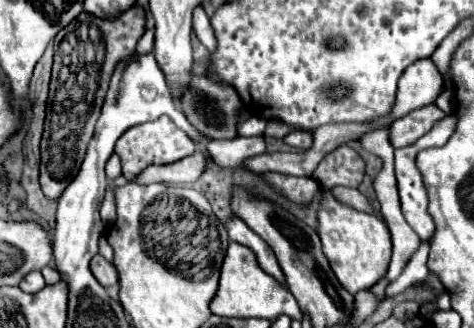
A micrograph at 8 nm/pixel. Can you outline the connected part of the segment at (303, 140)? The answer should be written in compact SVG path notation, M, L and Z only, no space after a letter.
M289 132L285 138L283 138L285 144L289 146L295 146L295 148L311 148L313 146L313 134L311 132Z

